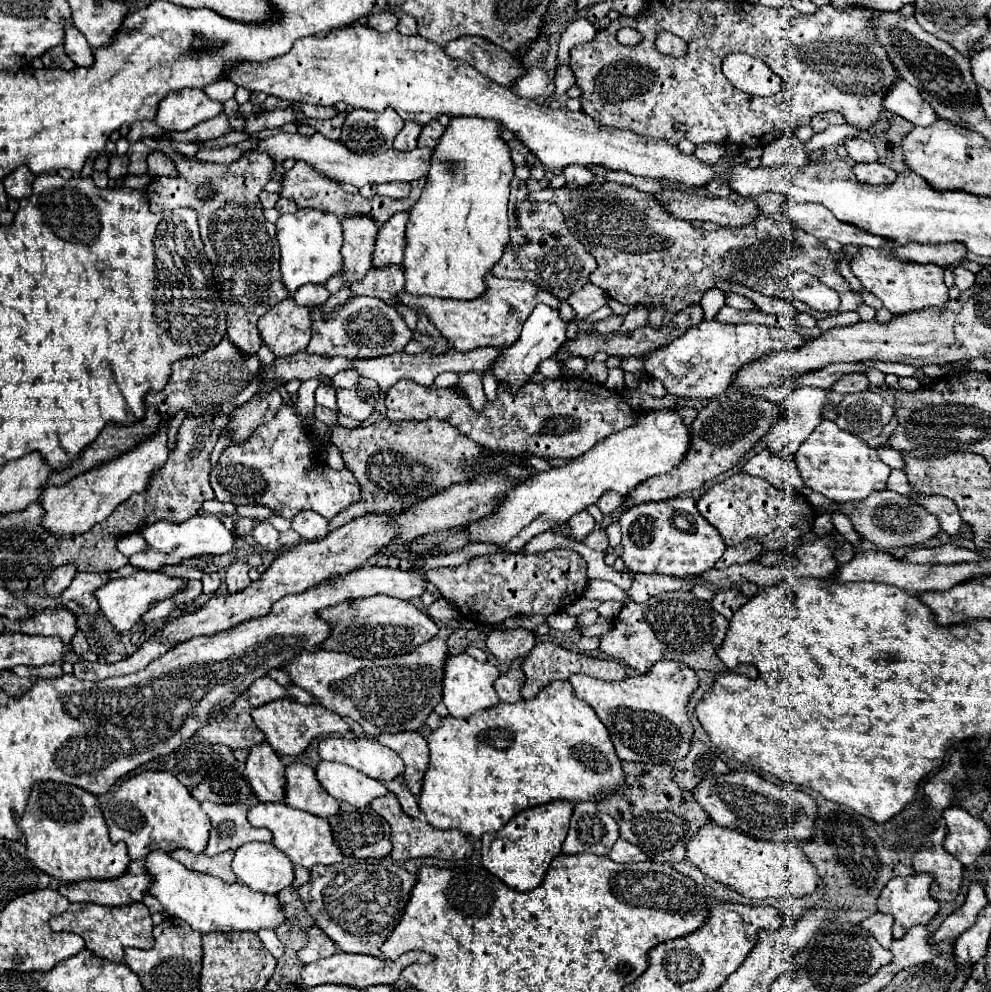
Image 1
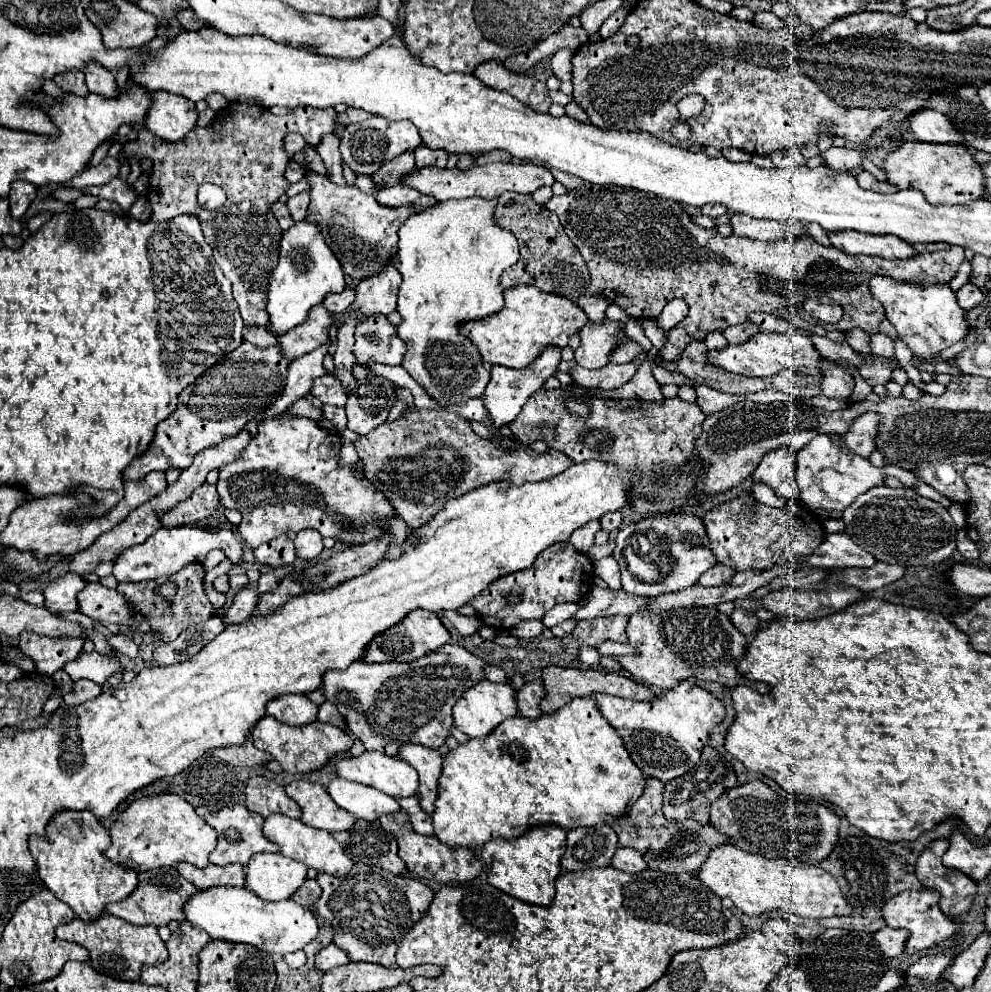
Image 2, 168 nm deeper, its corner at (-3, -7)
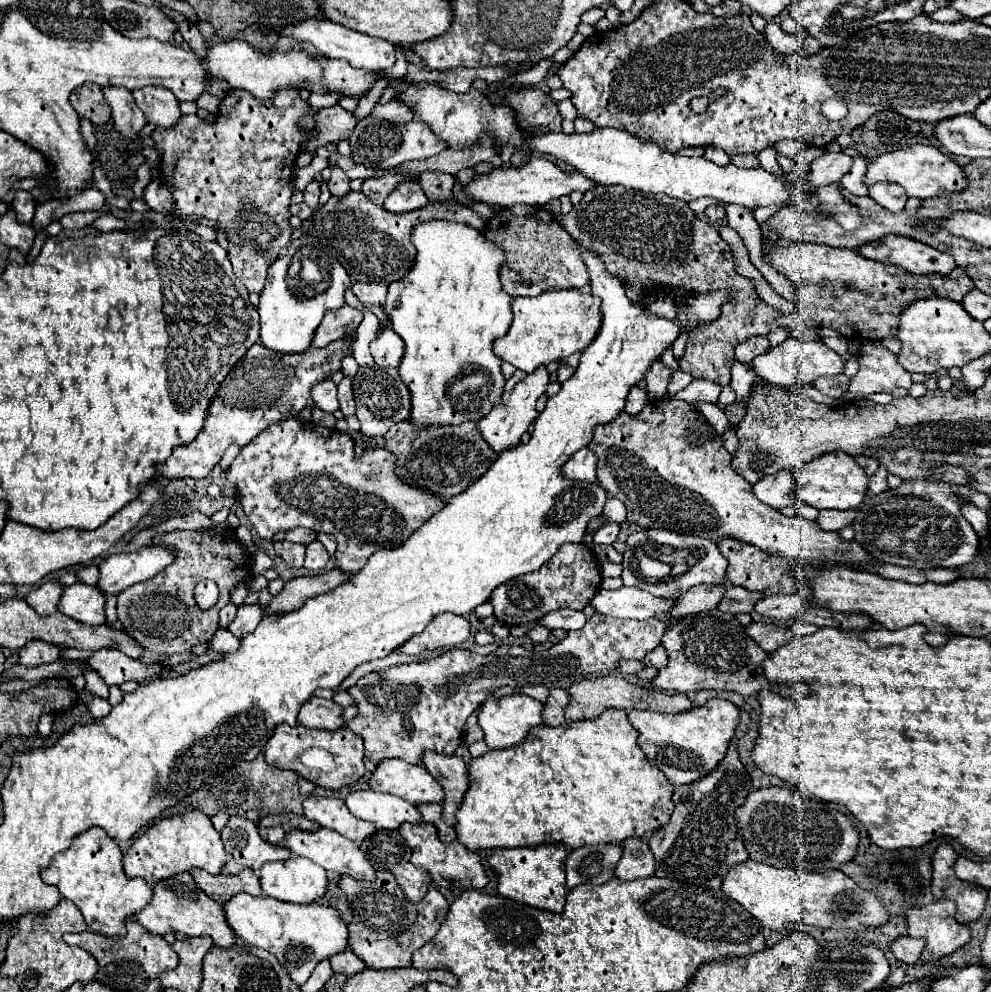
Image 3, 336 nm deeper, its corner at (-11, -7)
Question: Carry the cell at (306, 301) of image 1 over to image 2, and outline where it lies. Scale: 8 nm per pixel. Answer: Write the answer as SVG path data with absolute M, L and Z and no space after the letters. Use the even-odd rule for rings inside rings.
M345 287L345 291L343 293L339 293L339 295L327 295L327 299L323 301L323 305L331 311L331 313L343 313L351 303L355 301L355 289L351 289L351 287Z

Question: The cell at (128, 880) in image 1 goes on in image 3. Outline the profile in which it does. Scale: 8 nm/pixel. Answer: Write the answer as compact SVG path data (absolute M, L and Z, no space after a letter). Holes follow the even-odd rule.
M187 871L179 873L171 879L159 881L153 887L153 899L147 903L147 907L143 907L143 911L135 913L131 919L141 923L149 933L165 935L169 931L173 931L173 933L181 931L187 937L209 935L215 941L215 945L219 945L219 947L235 945L235 935L223 917L223 905L219 905L219 903L215 903L215 899L207 897L207 893L199 889L199 885L193 881L193 877Z

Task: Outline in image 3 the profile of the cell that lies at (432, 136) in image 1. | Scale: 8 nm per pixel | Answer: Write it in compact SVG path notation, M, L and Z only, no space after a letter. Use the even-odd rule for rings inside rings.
M423 171L423 175L419 177L419 183L427 193L429 201L433 203L451 201L453 197L453 185L455 185L453 175L447 175L441 171Z

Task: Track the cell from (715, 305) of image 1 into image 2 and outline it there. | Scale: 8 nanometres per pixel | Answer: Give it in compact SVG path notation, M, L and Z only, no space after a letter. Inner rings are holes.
M713 331L713 333L709 333L707 335L707 339L705 339L705 345L707 345L707 349L725 349L727 347L727 341L723 339L723 335L719 333L719 331Z

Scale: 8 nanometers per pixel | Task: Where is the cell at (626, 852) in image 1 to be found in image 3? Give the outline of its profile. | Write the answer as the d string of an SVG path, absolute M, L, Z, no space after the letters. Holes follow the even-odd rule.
M635 837L623 841L623 855L615 867L615 875L625 881L651 877L655 873L655 861L647 847L647 837Z

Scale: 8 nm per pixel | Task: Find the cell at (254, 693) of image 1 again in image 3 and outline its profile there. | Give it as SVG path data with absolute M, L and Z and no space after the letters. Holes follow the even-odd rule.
M311 697L299 711L299 723L311 729L339 729L345 725L341 711L343 709L329 699Z

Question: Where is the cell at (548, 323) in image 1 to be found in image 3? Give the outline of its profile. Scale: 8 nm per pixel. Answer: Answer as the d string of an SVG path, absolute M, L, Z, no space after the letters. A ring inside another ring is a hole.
M537 367L533 373L515 371L513 377L509 377L505 381L503 395L501 395L501 403L495 403L495 407L483 419L477 421L477 427L479 427L481 435L483 435L483 439L487 439L487 443L497 453L519 445L523 433L527 433L529 425L537 417L535 401L547 391L547 385L549 385L549 371L547 371L547 367Z

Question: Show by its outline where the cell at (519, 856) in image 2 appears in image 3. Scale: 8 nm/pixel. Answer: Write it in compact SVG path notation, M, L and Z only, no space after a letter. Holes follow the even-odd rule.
M547 843L537 847L513 847L513 849L493 849L489 855L489 865L499 877L499 895L553 913L561 913L565 905L565 879L563 863L567 859L567 847L563 843Z

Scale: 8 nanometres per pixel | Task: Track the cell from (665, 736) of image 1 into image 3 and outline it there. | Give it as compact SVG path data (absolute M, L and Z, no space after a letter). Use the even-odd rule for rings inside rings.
M715 697L707 699L705 705L693 705L691 711L675 715L663 715L659 711L627 711L627 717L639 733L637 743L647 761L659 767L673 785L685 785L707 775L719 759L723 759L739 723L739 709L731 701Z

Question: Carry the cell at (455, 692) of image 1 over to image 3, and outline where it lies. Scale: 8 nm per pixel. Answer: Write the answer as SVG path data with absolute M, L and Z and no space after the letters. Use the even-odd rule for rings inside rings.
M515 693L515 695L507 695L507 697L495 697L491 695L487 701L483 701L479 705L479 727L485 733L485 743L489 745L489 749L505 749L505 747L513 747L517 743L521 743L525 739L525 735L529 733L531 727L541 725L541 701L527 697L523 693Z

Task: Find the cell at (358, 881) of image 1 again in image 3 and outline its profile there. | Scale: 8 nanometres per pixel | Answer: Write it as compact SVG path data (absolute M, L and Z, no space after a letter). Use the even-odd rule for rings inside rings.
M377 871L375 881L359 881L351 877L339 879L339 889L347 895L347 903L353 911L349 927L349 949L365 961L369 969L395 969L411 965L411 953L423 947L439 931L449 903L431 887L419 903L411 903L391 873Z

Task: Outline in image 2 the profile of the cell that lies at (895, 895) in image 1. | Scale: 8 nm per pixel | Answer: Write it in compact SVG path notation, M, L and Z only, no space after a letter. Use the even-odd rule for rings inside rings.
M933 889L903 891L883 905L883 919L887 921L887 925L893 929L907 929L911 933L907 947L905 947L905 953L927 951L933 945L947 941L955 933L955 923L939 909L939 899L941 899L941 895Z

